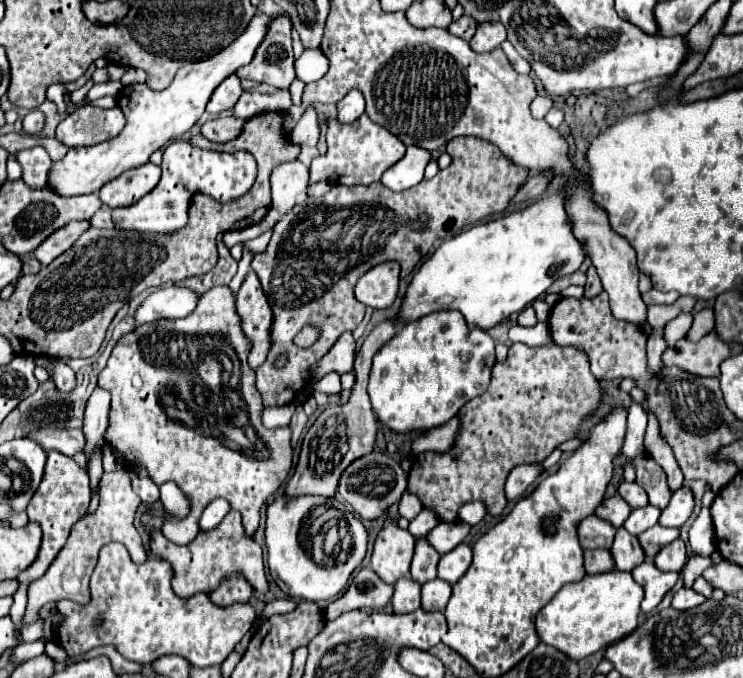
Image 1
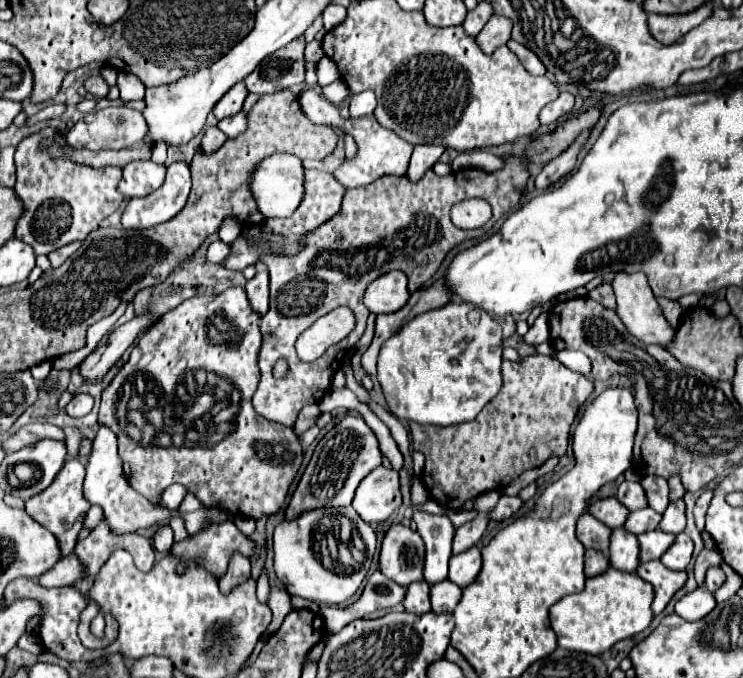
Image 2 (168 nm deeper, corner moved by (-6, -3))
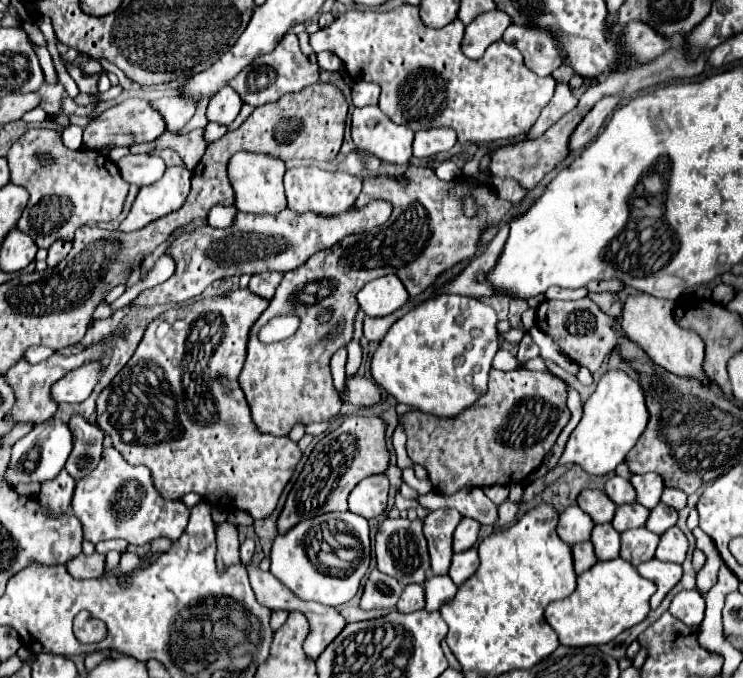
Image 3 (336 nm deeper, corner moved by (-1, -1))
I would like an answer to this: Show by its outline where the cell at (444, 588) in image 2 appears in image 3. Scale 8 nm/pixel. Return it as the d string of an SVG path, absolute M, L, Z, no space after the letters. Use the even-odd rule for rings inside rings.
M429 576L423 588L425 588L425 600L427 600L425 610L427 612L439 610L443 604L453 600L457 594L457 586L453 584L449 576Z

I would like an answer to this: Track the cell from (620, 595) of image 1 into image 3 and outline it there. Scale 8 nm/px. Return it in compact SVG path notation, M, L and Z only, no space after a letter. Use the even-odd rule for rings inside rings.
M623 558L617 560L607 560L607 562L597 562L595 568L583 572L577 576L577 590L563 598L555 600L545 608L545 620L551 624L551 628L557 632L559 642L563 646L599 646L611 642L615 636L619 636L623 630L629 630L631 626L643 622L649 614L649 598L655 594L655 584L639 576L639 572L627 564Z

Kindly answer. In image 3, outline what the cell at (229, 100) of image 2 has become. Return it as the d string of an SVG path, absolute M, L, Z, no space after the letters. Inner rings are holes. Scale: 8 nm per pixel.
M227 86L223 90L219 90L211 100L209 100L209 106L207 106L207 118L209 122L219 122L219 124L225 124L229 126L235 116L239 114L241 110L241 98L239 94Z

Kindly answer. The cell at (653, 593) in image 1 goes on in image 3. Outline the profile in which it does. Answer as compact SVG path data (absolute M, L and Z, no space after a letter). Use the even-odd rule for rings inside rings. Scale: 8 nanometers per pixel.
M657 558L639 564L637 572L657 586L657 592L651 596L651 608L653 610L663 602L667 592L681 580L681 566L679 564L661 562Z

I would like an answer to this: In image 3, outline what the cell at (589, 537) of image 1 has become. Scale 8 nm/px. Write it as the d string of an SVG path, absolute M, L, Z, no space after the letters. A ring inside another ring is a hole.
M569 506L559 516L557 532L567 544L573 546L579 542L587 542L591 538L593 526L595 522L591 520L591 516L587 516L579 506Z

